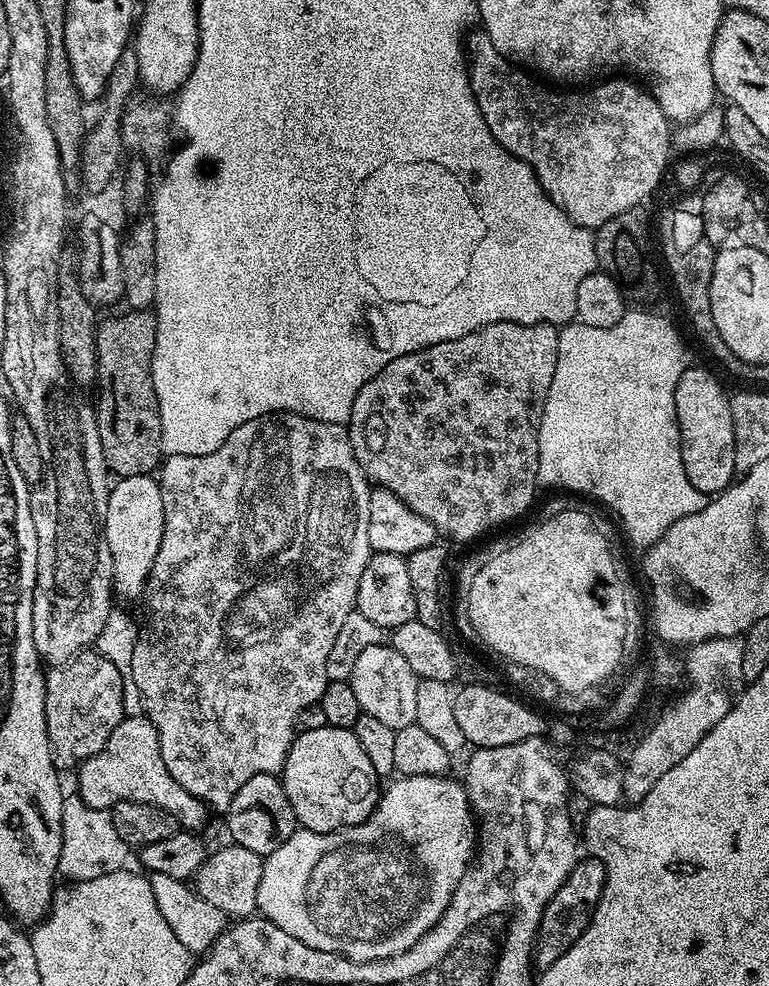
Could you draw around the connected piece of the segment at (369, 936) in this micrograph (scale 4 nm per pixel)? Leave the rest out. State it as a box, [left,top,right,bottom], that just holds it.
[256,775,478,960]

